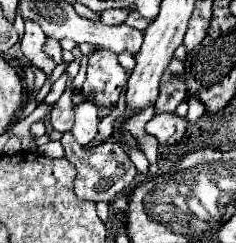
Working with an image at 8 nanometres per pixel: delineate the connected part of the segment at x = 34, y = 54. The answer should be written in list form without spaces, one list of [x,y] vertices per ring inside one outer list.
[[[27,20],[24,23],[25,35],[21,39],[21,51],[33,65],[37,65],[39,69],[43,69],[49,75],[55,67],[55,61],[43,51],[43,45],[47,43],[47,36],[40,25],[34,21]]]

